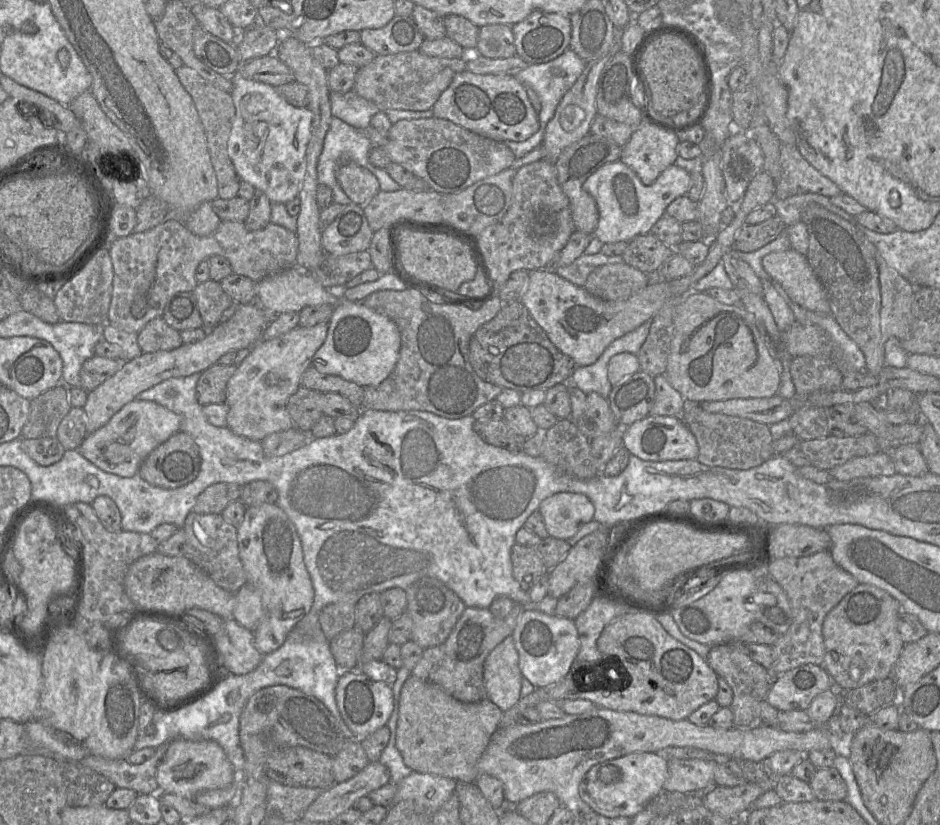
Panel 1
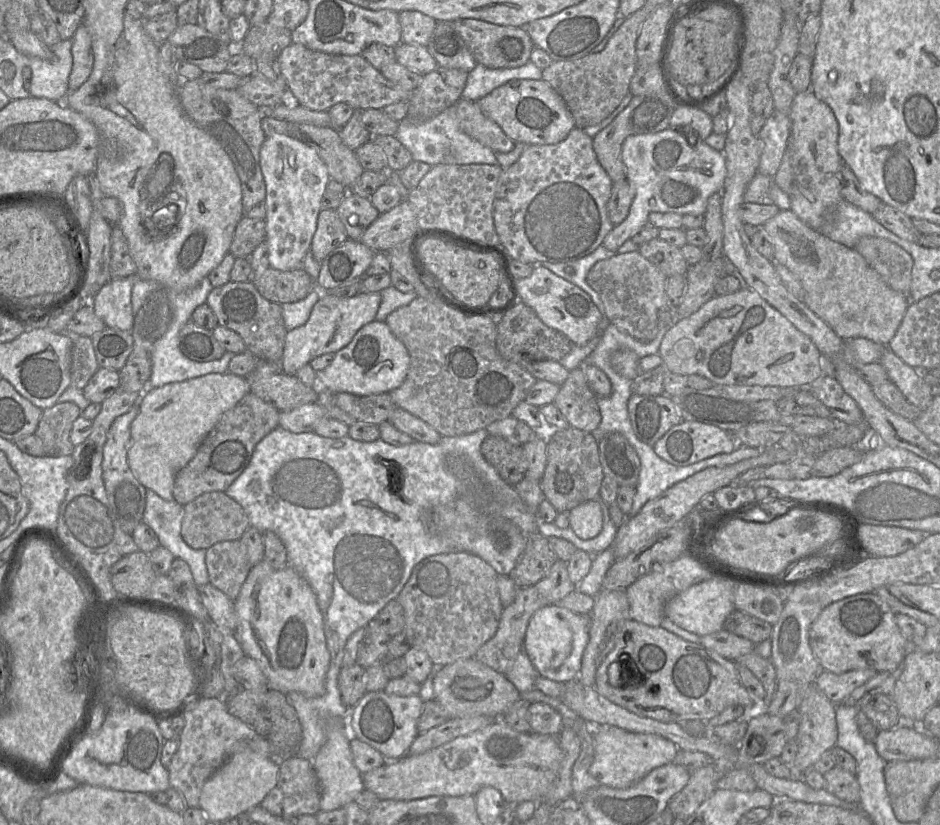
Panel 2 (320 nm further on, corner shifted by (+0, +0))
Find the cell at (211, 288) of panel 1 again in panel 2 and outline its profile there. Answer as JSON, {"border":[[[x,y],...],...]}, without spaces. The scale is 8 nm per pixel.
{"border":[[[229,281],[223,286],[214,287],[207,296],[206,304],[217,317],[218,325],[239,334],[246,345],[246,350],[255,359],[280,362],[288,333],[281,304],[264,298],[251,281]]]}

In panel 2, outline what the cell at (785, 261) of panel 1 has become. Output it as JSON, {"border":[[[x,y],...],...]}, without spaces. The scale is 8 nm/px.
{"border":[[[790,209],[780,210],[775,216],[773,216],[764,224],[763,228],[771,238],[771,242],[774,247],[774,261],[784,265],[798,277],[805,291],[804,303],[819,318],[827,323],[840,338],[843,340],[865,338],[883,346],[887,346],[890,343],[895,336],[910,304],[909,297],[890,288],[888,284],[881,278],[881,276],[868,265],[865,258],[854,248],[849,248],[841,243],[835,242],[825,236],[822,232],[810,228]]]}

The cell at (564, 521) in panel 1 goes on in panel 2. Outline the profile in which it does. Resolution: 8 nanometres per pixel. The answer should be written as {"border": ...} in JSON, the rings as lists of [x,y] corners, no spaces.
{"border":[[[597,500],[584,502],[568,512],[569,527],[582,540],[595,538],[602,530],[603,515]]]}

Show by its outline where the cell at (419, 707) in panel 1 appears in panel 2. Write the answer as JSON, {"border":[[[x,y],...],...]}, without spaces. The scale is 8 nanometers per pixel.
{"border":[[[474,658],[460,659],[454,663],[439,667],[433,677],[434,700],[448,713],[450,718],[489,716],[502,718],[521,697],[517,688],[502,673],[498,673]]]}

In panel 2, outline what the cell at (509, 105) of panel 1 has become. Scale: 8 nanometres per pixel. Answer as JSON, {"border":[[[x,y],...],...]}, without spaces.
{"border":[[[510,80],[477,101],[482,112],[496,122],[515,143],[552,145],[563,141],[573,128],[574,119],[562,97],[544,80]]]}

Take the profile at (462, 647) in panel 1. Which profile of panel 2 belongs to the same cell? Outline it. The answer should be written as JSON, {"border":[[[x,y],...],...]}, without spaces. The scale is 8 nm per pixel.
{"border":[[[558,559],[542,580],[532,586],[517,589],[514,601],[503,608],[496,633],[478,649],[473,658],[504,674],[512,667],[517,655],[523,649],[527,626],[533,614],[545,606],[557,604],[575,590],[576,586],[568,575],[567,562]]]}

